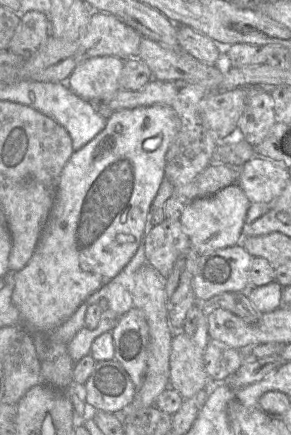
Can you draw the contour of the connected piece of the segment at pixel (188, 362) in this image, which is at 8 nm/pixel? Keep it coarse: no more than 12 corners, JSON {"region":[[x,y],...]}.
{"region":[[206,316],[173,337],[169,387],[193,399],[211,386]]}

